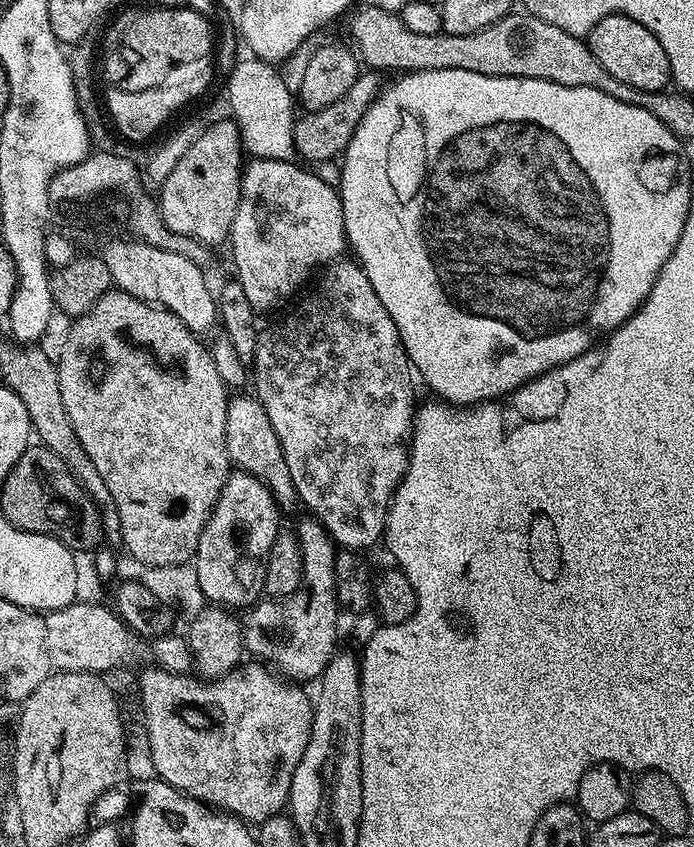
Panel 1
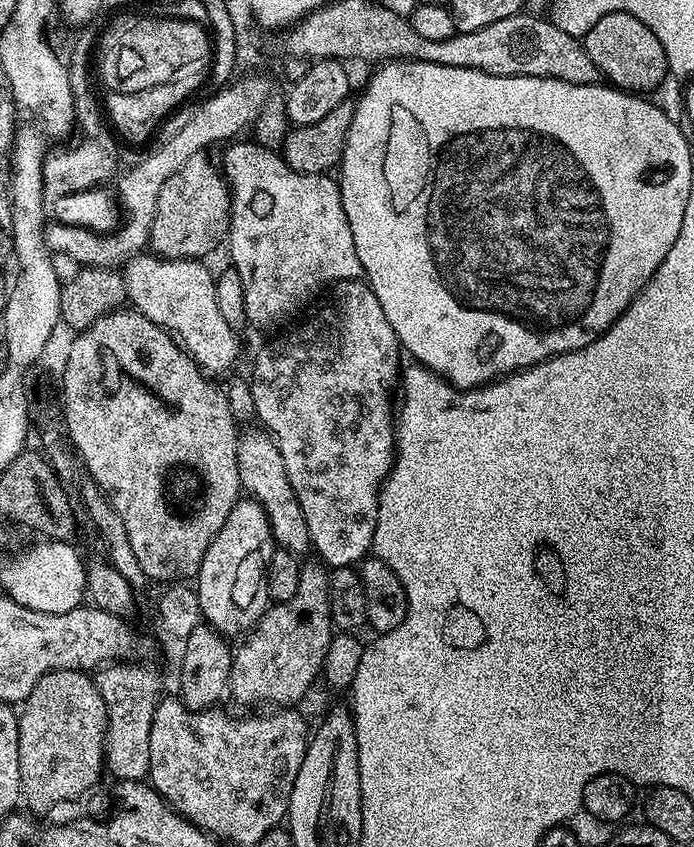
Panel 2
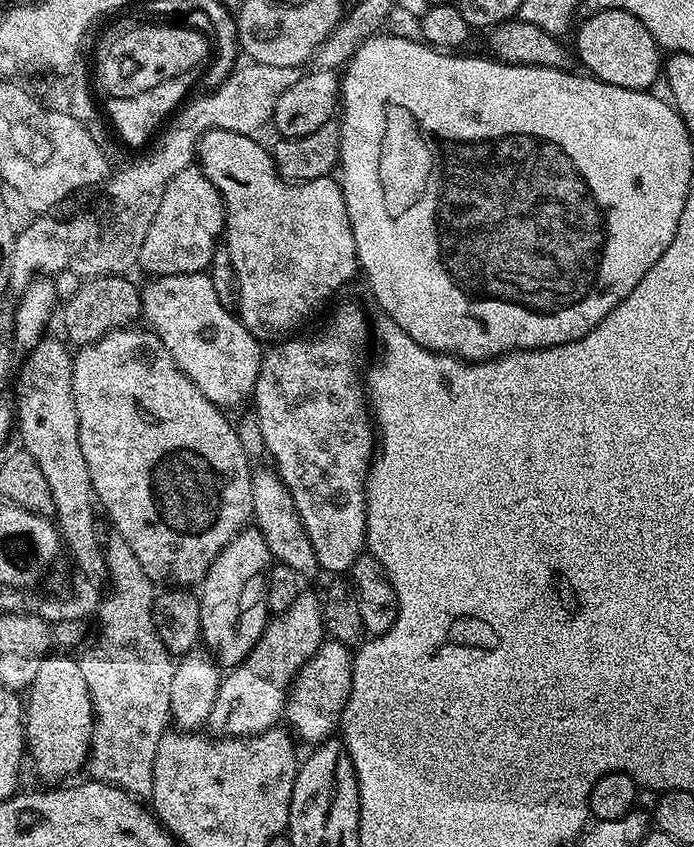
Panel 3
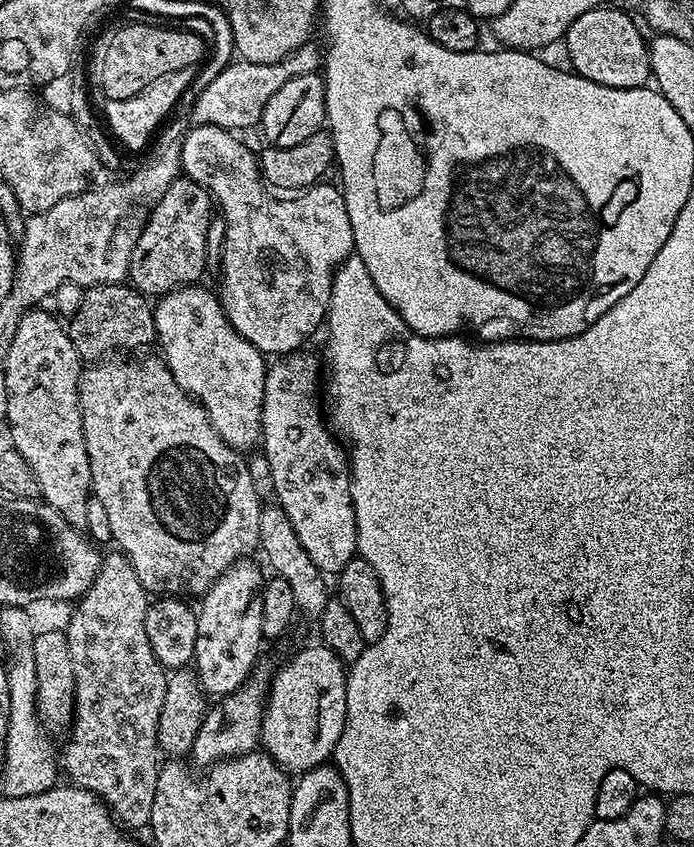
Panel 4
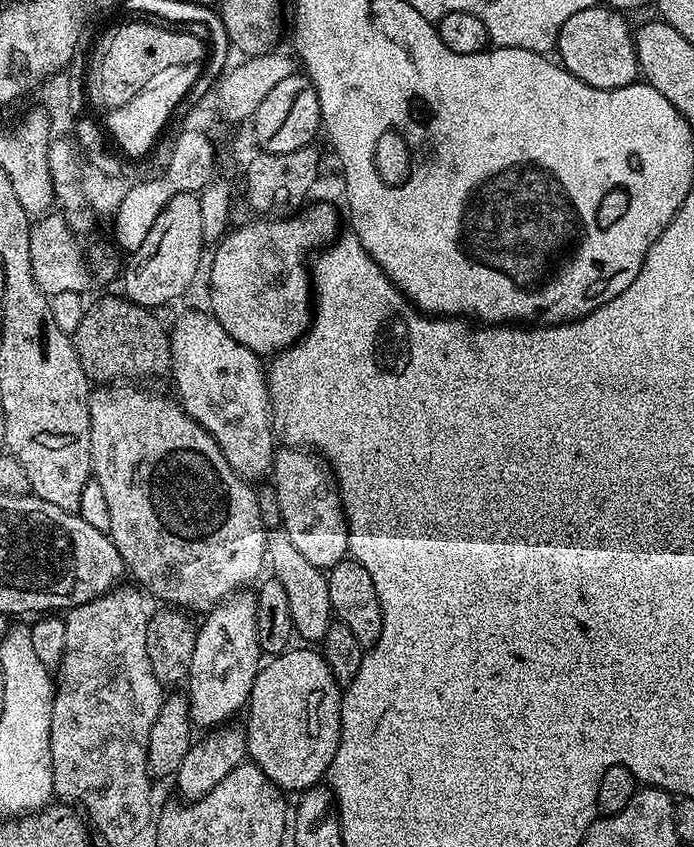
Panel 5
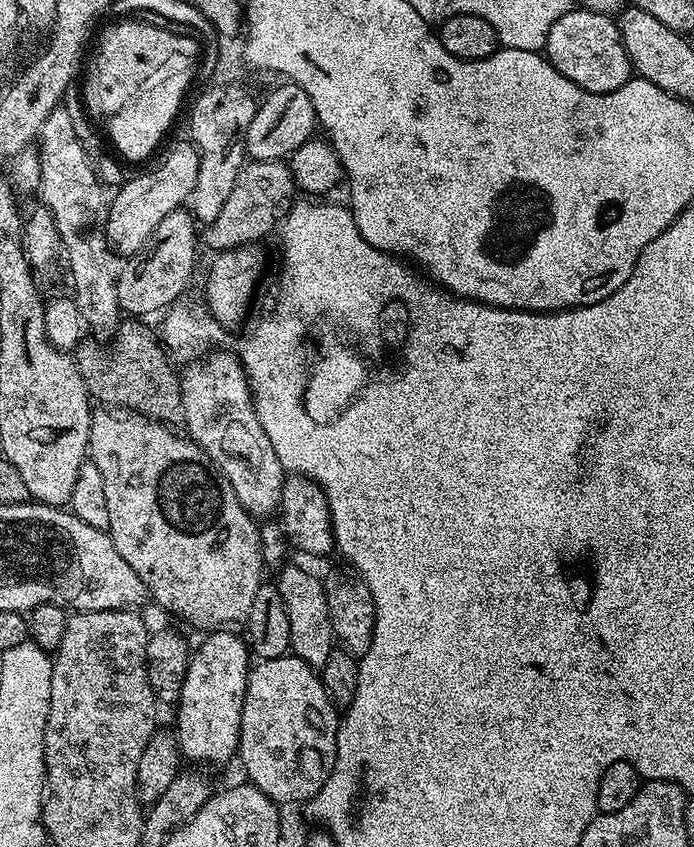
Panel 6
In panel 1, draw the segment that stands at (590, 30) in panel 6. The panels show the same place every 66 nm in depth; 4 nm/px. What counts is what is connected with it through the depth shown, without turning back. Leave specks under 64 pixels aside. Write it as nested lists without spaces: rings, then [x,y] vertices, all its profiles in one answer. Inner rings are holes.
[[[625,16],[602,18],[602,22],[594,26],[590,43],[598,62],[602,62],[602,66],[606,66],[606,70],[610,70],[610,74],[621,82],[647,92],[659,92],[669,87],[672,71],[666,50],[662,50],[662,42],[658,42],[658,38],[654,38],[642,22],[634,22],[634,18]]]

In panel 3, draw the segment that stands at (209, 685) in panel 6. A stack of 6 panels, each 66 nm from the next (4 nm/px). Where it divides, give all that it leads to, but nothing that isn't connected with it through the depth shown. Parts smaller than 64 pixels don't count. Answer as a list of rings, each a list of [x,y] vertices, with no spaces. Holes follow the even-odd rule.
[[[246,526],[210,566],[198,588],[200,634],[203,647],[211,652],[221,669],[231,670],[254,650],[269,622],[268,599],[264,597],[266,577],[273,563],[266,538],[255,526]]]

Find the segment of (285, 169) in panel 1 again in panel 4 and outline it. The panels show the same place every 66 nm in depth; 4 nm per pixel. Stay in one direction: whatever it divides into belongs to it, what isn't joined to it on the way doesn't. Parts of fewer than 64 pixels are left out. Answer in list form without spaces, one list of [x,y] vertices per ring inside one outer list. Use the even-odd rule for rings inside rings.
[[[193,125],[184,136],[180,167],[187,179],[208,189],[226,222],[218,295],[230,326],[260,352],[279,358],[303,349],[307,345],[304,343],[319,328],[321,331],[330,306],[332,279],[336,269],[353,255],[354,234],[350,230],[343,191],[335,183],[313,184],[293,195],[296,196],[293,200],[275,200],[264,193],[266,181],[260,175],[257,153],[252,153],[238,137],[235,131],[216,125]]]

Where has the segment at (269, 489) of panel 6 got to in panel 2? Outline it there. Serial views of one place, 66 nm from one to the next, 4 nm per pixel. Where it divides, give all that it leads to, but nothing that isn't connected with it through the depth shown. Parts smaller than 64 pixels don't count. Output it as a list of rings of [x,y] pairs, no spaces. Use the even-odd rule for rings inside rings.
[[[137,254],[123,265],[122,275],[128,291],[127,303],[135,311],[141,312],[150,322],[177,337],[185,352],[209,377],[220,378],[223,372],[231,373],[236,359],[240,356],[240,340],[237,329],[231,328],[218,311],[218,298],[214,298],[216,278],[213,269],[208,269],[207,263],[200,260],[165,260],[155,254]]]

